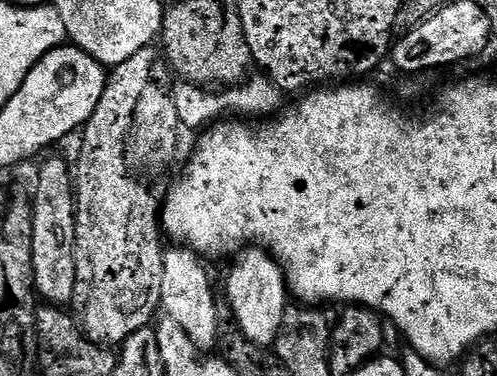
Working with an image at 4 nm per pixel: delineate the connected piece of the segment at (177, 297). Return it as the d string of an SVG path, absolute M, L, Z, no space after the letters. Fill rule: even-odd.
M182 246L166 249L162 262L160 309L166 319L177 322L177 326L185 330L185 334L196 348L211 350L216 347L220 307L214 302L211 280L207 277L203 264L204 261L200 257Z

